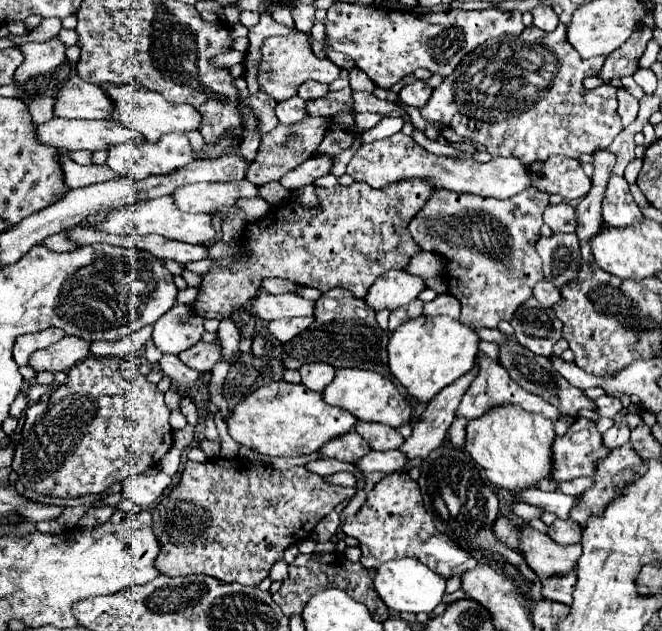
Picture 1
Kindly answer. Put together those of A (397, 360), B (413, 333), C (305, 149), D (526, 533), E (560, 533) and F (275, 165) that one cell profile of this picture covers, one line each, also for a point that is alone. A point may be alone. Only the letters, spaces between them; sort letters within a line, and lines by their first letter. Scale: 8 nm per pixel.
A B
C F
D
E

